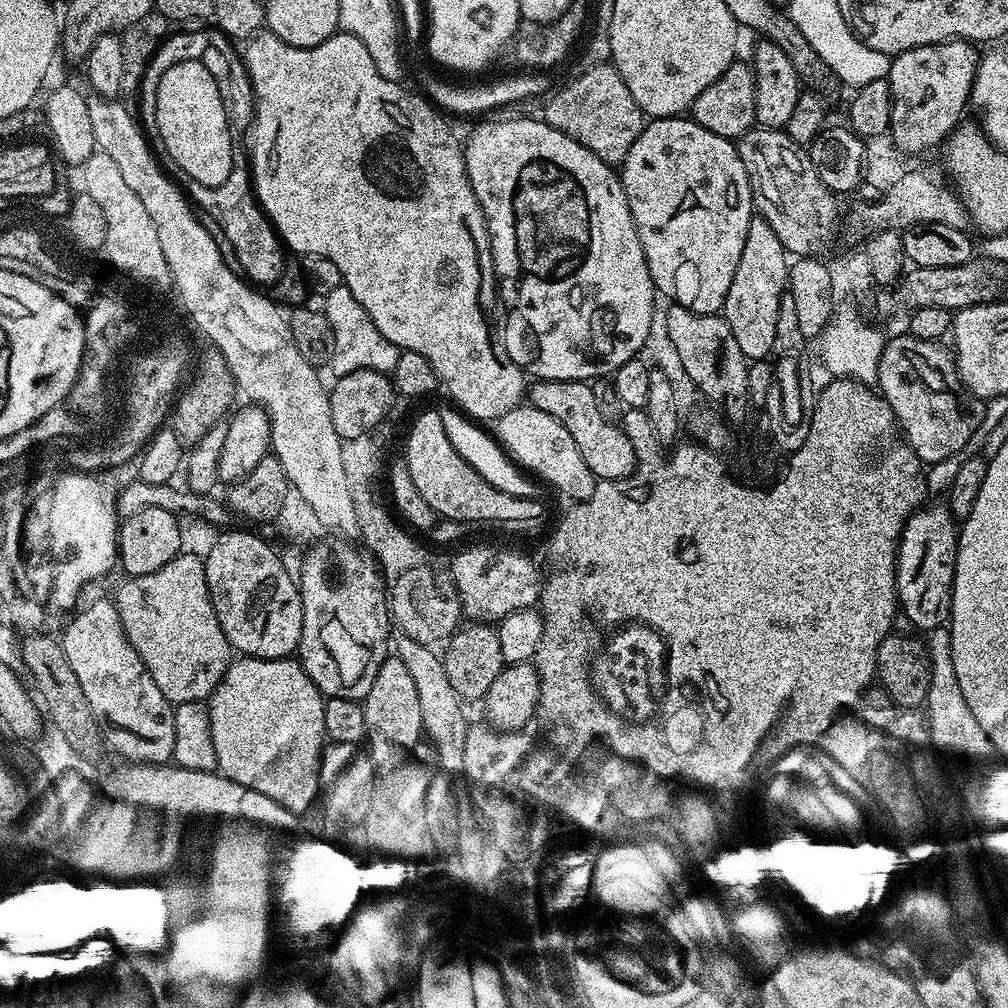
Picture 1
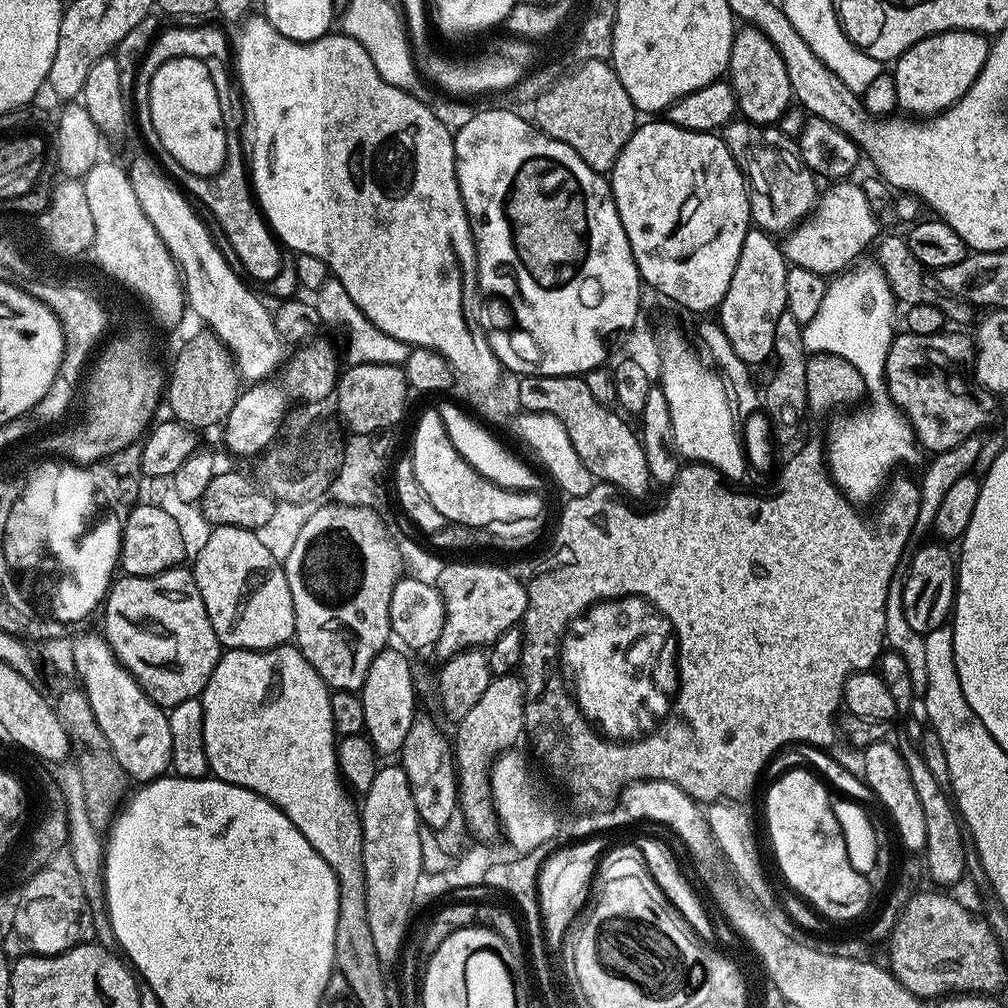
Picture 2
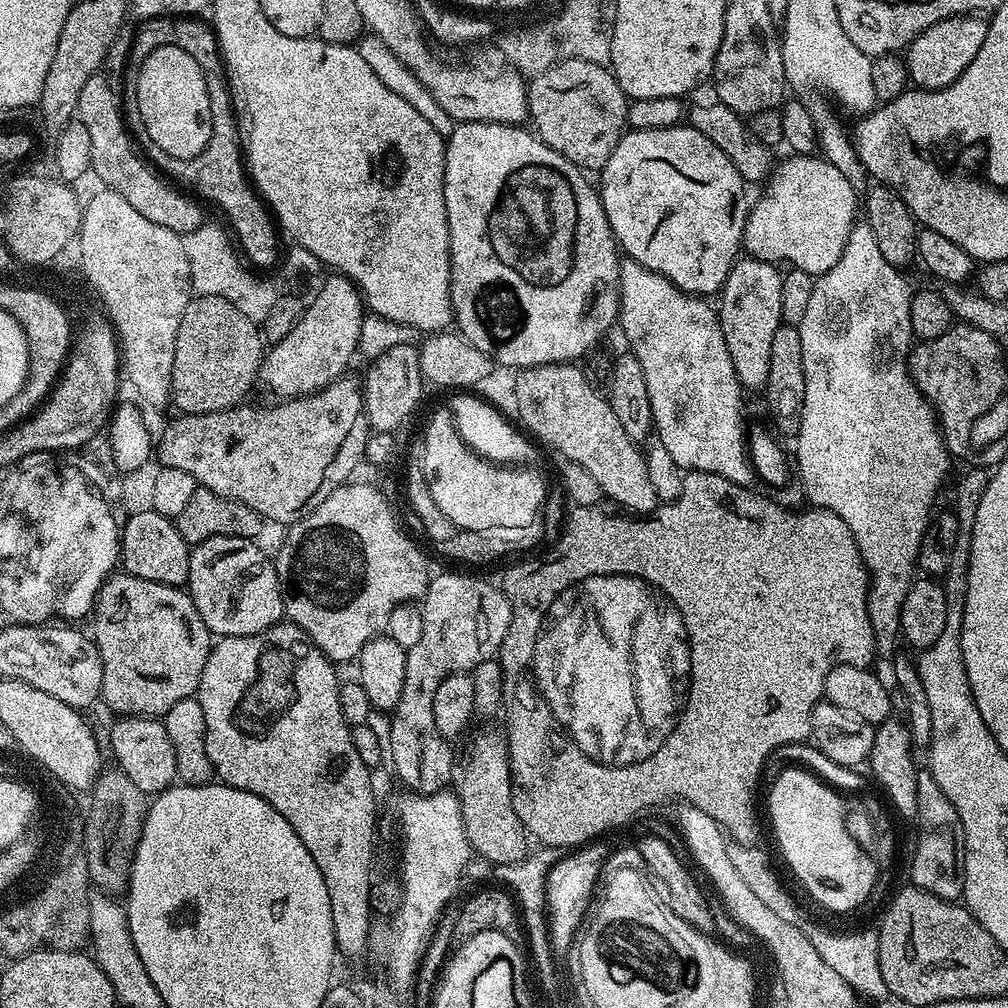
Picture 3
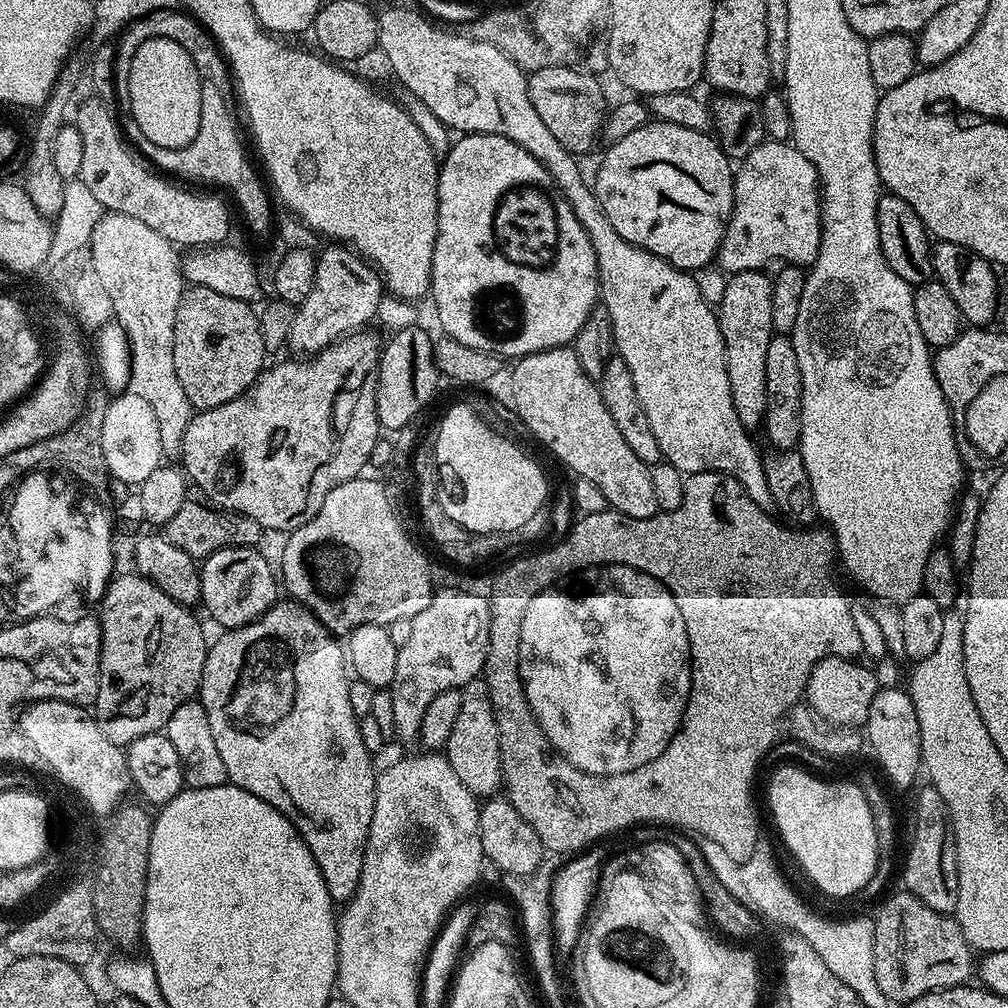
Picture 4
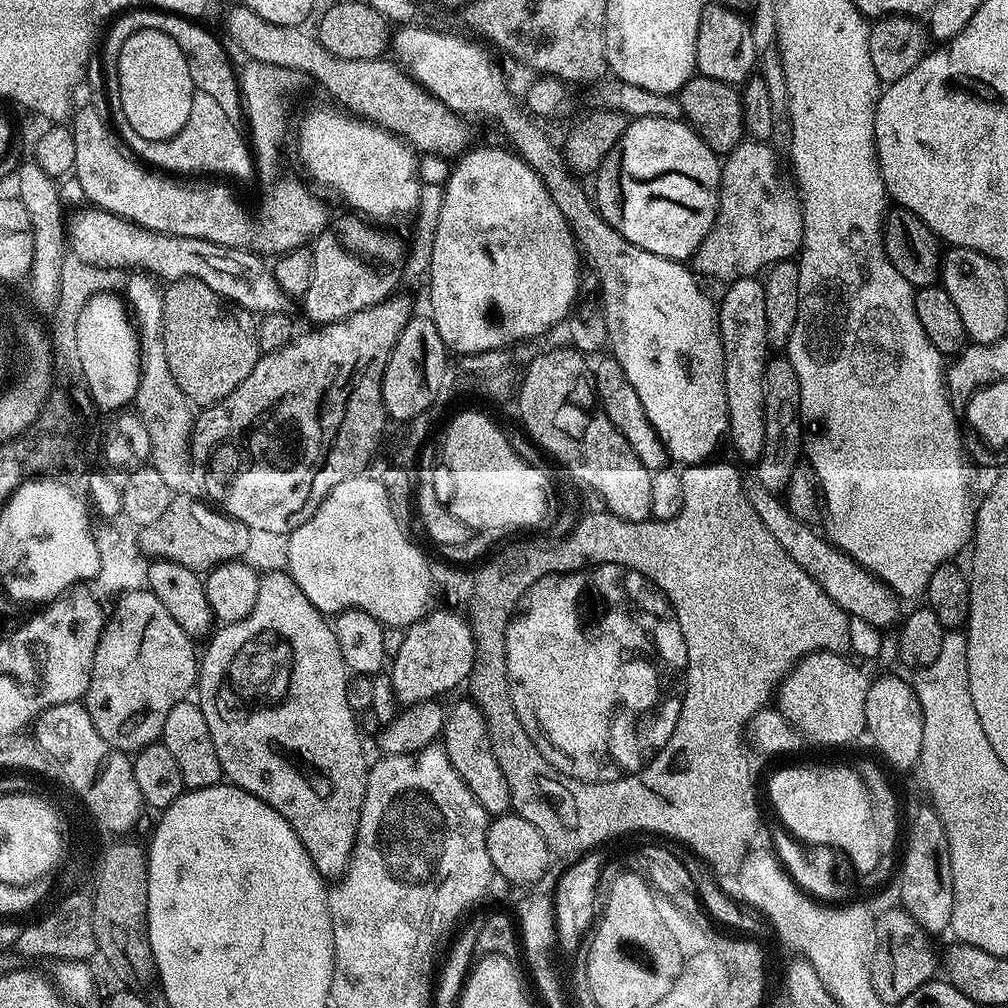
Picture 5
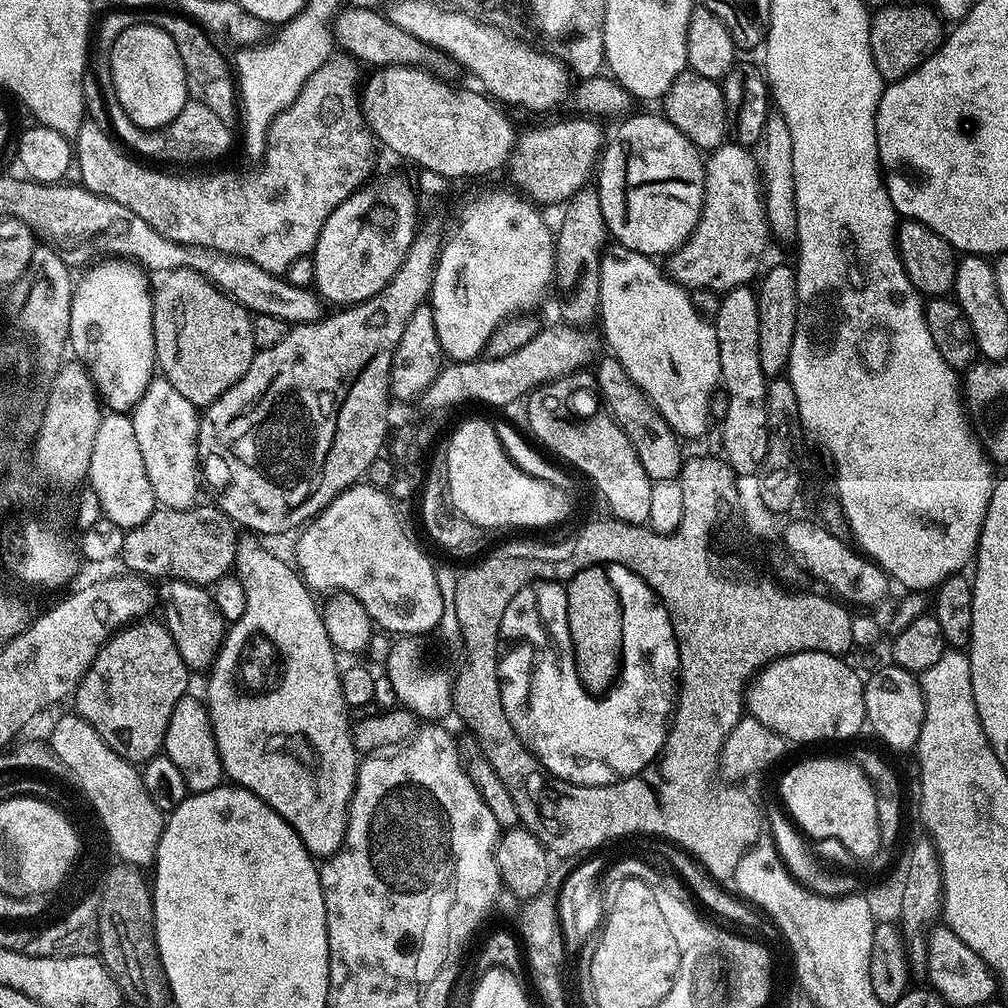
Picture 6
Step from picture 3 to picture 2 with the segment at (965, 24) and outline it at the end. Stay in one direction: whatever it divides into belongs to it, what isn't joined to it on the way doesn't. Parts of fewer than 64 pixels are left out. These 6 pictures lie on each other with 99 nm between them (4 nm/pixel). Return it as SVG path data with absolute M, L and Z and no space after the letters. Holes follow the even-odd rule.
M939 32L910 46L895 61L898 105L907 113L935 114L964 96L988 57L990 40L983 32Z

